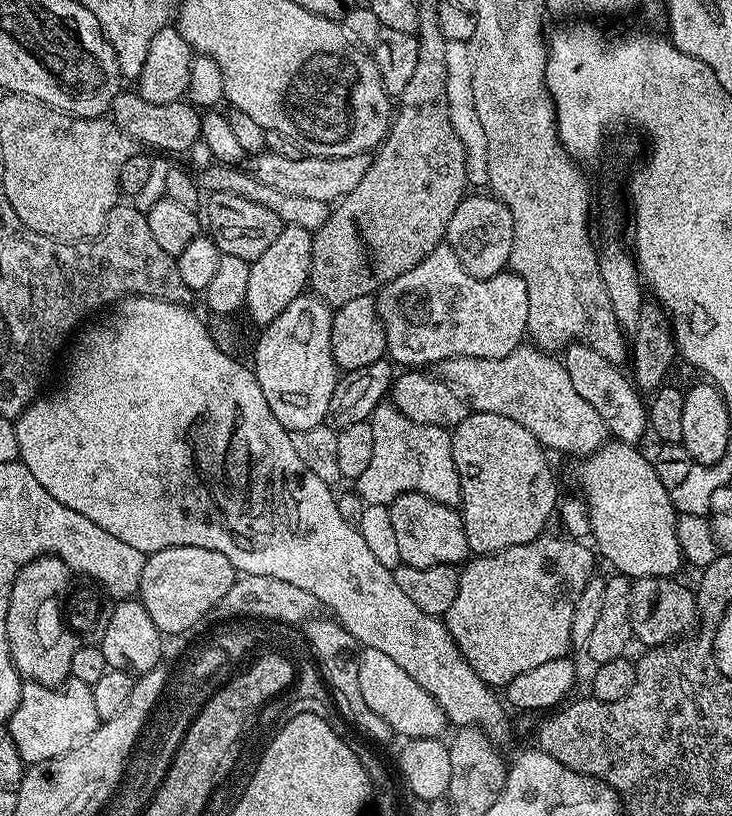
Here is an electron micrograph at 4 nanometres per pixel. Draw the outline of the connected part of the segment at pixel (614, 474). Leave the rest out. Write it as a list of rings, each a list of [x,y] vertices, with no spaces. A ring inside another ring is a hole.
[[[609,442],[602,445],[598,451],[583,457],[576,468],[576,480],[580,483],[579,495],[587,505],[591,539],[596,539],[594,548],[597,553],[604,555],[608,564],[613,564],[619,575],[632,580],[650,578],[651,576],[677,575],[682,557],[678,546],[676,533],[676,507],[672,505],[672,493],[654,474],[654,466],[650,466],[647,455],[639,452],[639,447],[619,442]]]

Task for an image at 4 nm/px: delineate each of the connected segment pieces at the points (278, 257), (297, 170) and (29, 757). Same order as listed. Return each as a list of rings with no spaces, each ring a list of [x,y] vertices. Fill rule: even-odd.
[[[285,224],[271,246],[257,260],[251,261],[244,308],[257,326],[274,322],[274,318],[278,318],[278,314],[282,314],[282,310],[294,302],[294,298],[305,295],[309,287],[312,237],[311,231],[298,225]]]
[[[266,150],[257,155],[255,160],[255,177],[271,189],[295,197],[316,198],[331,205],[343,200],[346,194],[350,194],[350,190],[354,190],[354,186],[358,186],[358,182],[362,182],[362,174],[366,174],[368,169],[369,157],[365,154],[350,154],[346,158],[304,154],[300,158],[286,158]]]
[[[69,679],[59,686],[25,683],[22,698],[18,702],[12,717],[6,721],[6,727],[25,765],[31,766],[43,760],[58,758],[62,754],[66,754],[70,749],[77,748],[82,742],[86,742],[91,738],[94,730],[101,723],[98,709],[94,707],[94,694],[92,693],[91,684]]]

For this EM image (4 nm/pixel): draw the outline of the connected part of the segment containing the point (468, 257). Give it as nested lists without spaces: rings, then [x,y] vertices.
[[[468,194],[464,201],[454,210],[454,218],[450,218],[450,226],[446,243],[458,254],[458,262],[462,262],[462,270],[470,274],[470,278],[494,278],[494,274],[505,271],[510,265],[510,250],[514,246],[514,218],[510,218],[510,210],[502,201],[491,194]]]

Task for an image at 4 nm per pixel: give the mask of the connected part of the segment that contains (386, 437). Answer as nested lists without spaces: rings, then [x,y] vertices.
[[[385,402],[380,404],[372,411],[372,419],[370,421],[374,430],[374,451],[370,457],[370,463],[366,466],[366,471],[354,481],[354,491],[364,499],[365,504],[386,504],[392,503],[394,498],[398,498],[407,492],[417,492],[426,498],[434,498],[434,502],[442,502],[446,506],[454,509],[460,507],[460,495],[462,494],[462,486],[458,478],[458,470],[454,466],[454,450],[452,449],[452,433],[449,429],[439,428],[438,426],[422,426],[422,422],[410,422],[410,418],[406,418],[406,414],[402,414],[402,410],[398,410],[395,404]]]

